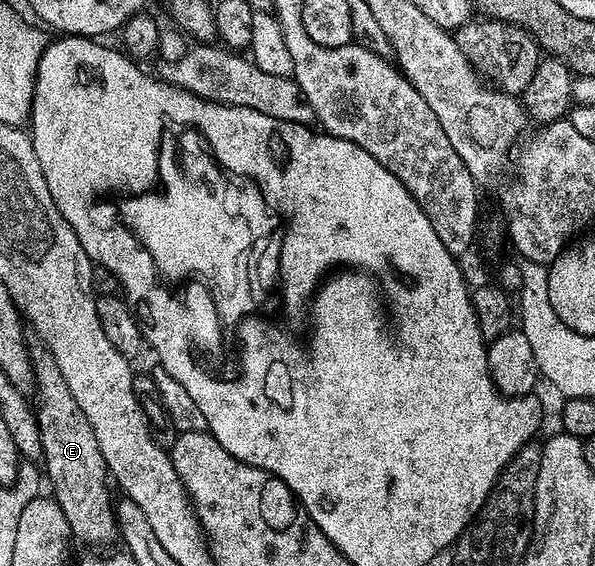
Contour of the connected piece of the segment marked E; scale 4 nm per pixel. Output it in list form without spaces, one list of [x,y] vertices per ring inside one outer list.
[[[34,341],[29,344],[30,348],[30,370],[34,373],[33,386],[38,387],[38,403],[36,399],[36,414],[38,417],[38,428],[42,434],[42,459],[44,464],[46,463],[46,475],[50,478],[50,487],[54,492],[52,492],[52,498],[55,503],[60,505],[60,509],[64,513],[64,517],[68,521],[70,526],[71,536],[75,540],[78,539],[82,543],[110,543],[113,539],[117,540],[119,538],[118,533],[118,521],[116,518],[115,508],[112,506],[112,499],[110,503],[110,491],[106,488],[106,483],[108,484],[108,472],[106,469],[106,462],[104,457],[100,453],[100,445],[96,445],[96,433],[92,433],[92,425],[88,425],[88,417],[84,417],[84,409],[80,409],[80,405],[76,401],[76,397],[72,397],[72,389],[68,389],[68,381],[64,381],[64,373],[60,373],[60,365],[56,365],[56,361],[52,357],[52,353],[48,348],[46,348],[41,341]]]

